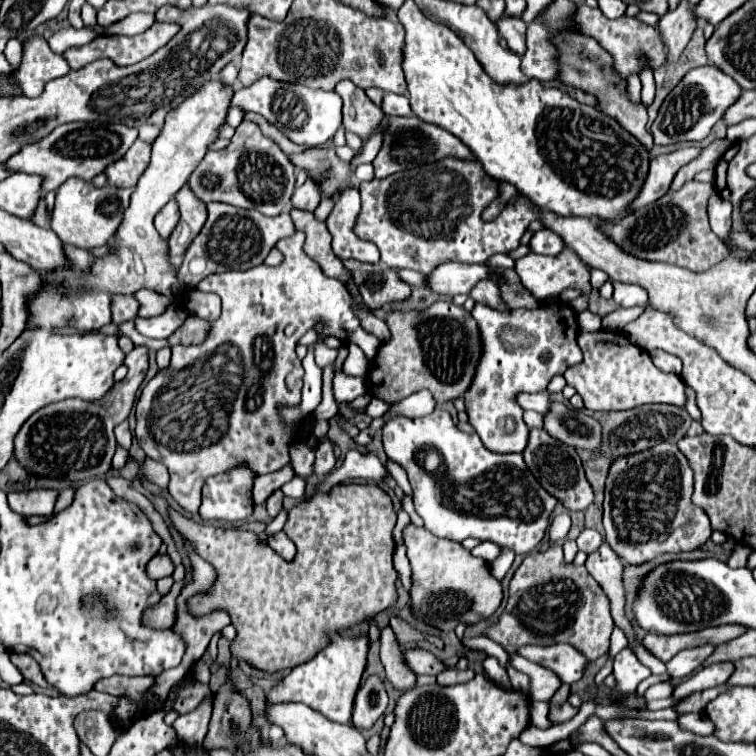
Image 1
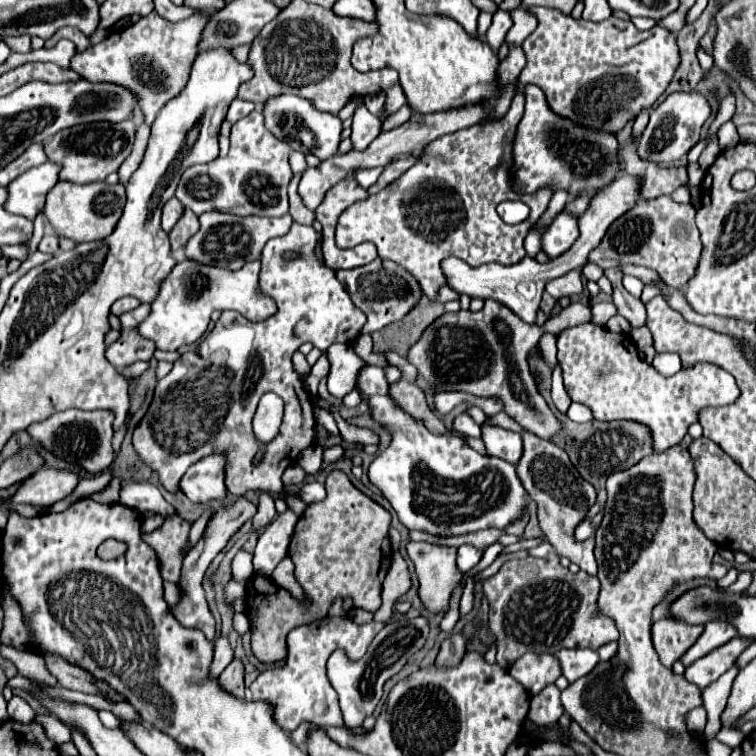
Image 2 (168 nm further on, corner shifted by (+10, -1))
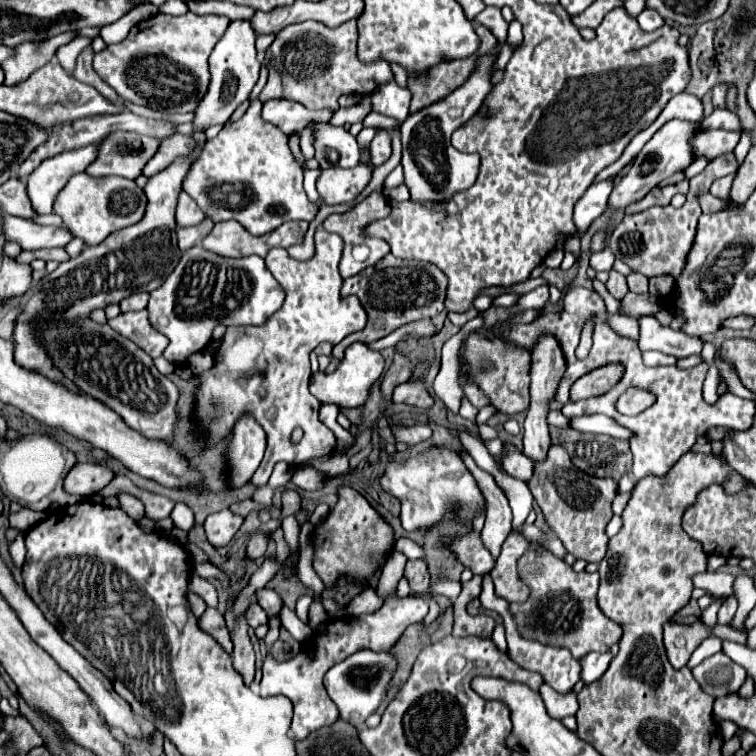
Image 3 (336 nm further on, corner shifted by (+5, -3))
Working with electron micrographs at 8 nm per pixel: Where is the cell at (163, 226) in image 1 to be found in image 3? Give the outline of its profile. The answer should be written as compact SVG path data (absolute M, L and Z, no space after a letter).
M181 190L177 202L177 226L195 226L201 220L205 220L205 214L201 212L201 208L197 208L197 202Z

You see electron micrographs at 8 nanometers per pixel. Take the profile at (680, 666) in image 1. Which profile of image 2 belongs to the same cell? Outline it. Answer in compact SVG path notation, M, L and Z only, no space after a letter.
M708 622L704 626L704 634L696 640L696 644L692 648L688 648L684 652L684 656L680 658L680 662L684 666L690 666L692 662L696 662L698 658L706 656L708 652L712 652L714 648L726 644L728 640L732 640L736 636L736 630L730 624L724 622Z

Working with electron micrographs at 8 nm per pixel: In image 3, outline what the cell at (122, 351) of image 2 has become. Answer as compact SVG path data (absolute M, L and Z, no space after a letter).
M147 310L121 312L117 318L111 318L107 322L113 330L117 330L125 338L133 340L137 346L141 346L153 358L161 356L169 344L169 340L149 324Z

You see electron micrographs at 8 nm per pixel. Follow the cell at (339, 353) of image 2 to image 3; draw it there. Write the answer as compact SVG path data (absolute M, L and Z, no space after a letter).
M355 342L345 350L345 356L335 372L312 374L309 390L321 403L337 404L341 408L359 408L365 406L373 384L383 376L383 372L385 372L385 358L375 350L369 350L363 342Z

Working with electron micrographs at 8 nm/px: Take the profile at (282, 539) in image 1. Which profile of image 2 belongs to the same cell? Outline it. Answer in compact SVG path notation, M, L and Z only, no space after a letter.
M284 556L284 558L280 560L280 564L276 566L276 570L272 572L272 580L274 580L278 586L290 590L292 596L296 596L296 598L302 598L302 596L304 596L304 594L302 594L302 588L300 588L298 582L294 580L294 564L292 564L290 556Z

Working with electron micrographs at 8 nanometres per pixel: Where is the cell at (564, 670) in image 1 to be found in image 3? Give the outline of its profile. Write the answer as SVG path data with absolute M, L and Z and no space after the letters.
M581 660L581 666L583 666L581 680L583 680L585 684L591 684L591 682L595 682L595 680L599 680L599 678L603 676L609 660L601 660L601 662L603 662L603 664L599 666L599 662L583 662L583 660Z

